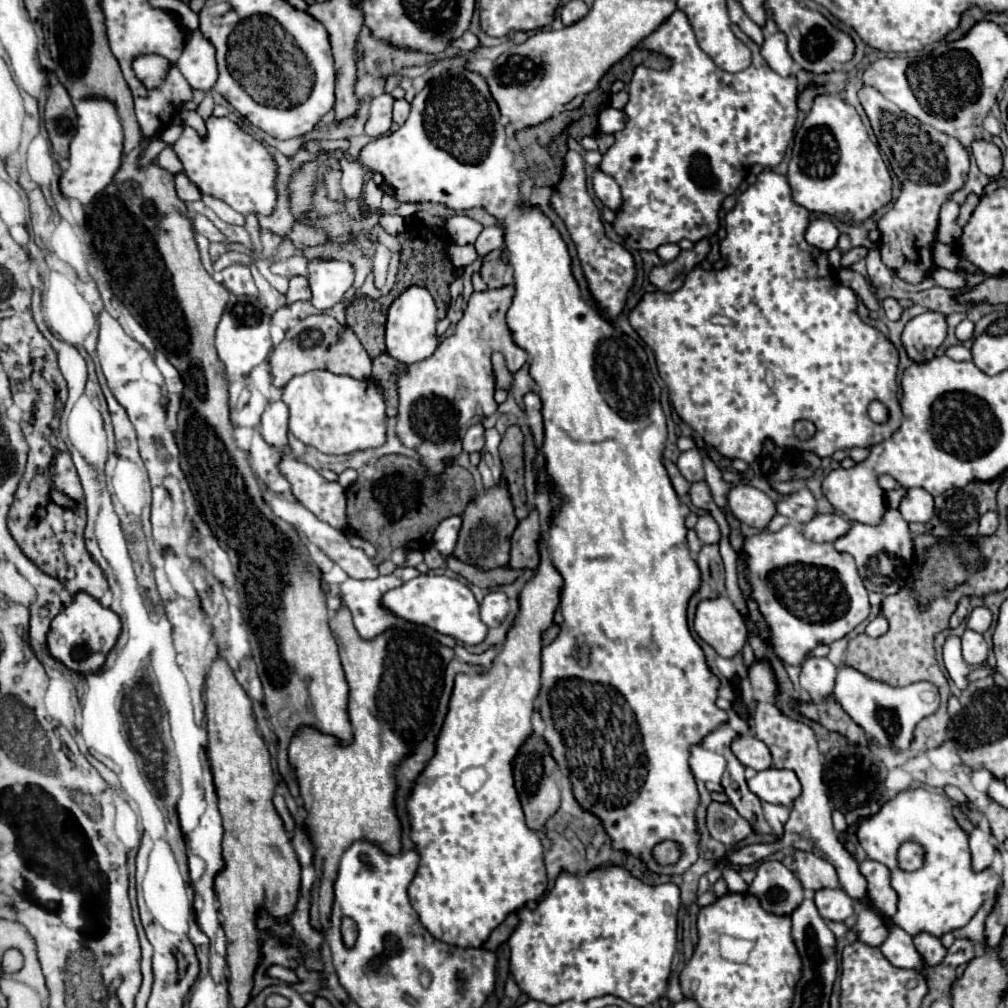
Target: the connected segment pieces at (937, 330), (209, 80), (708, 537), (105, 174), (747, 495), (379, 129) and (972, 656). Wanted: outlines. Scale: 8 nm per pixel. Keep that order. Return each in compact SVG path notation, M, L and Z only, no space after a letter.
M927 311L907 323L901 335L901 343L911 361L927 363L935 357L935 349L943 343L945 333L945 315L937 311Z
M193 31L191 41L185 45L183 55L177 61L179 71L193 89L209 91L217 81L217 63L215 49L199 31Z
M707 513L707 515L701 515L697 525L695 525L695 531L697 531L697 537L701 539L701 543L705 545L711 545L711 543L719 543L721 539L721 531L719 531L719 525L717 521Z
M83 99L75 105L77 111L77 135L71 141L69 169L61 175L59 187L63 197L77 199L87 205L99 191L103 191L121 165L123 155L123 131L115 107L105 99Z
M741 483L733 487L727 499L733 515L753 529L765 529L775 515L775 503L763 491L751 485Z
M383 93L379 97L373 99L371 103L371 111L369 111L369 121L365 125L365 133L371 137L381 137L389 131L391 127L391 109L393 109L393 95Z
M967 629L961 639L963 639L963 659L969 665L983 665L987 659L987 643L983 635Z

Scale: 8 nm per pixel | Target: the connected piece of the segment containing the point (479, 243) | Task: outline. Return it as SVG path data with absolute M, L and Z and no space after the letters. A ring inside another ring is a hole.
M485 227L483 233L475 241L475 249L477 249L477 253L481 257L485 257L493 249L503 247L503 243L505 243L505 231L503 231L503 227Z

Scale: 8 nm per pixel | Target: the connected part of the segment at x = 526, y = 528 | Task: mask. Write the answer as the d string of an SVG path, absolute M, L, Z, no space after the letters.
M531 511L527 519L519 521L511 537L511 569L535 569L539 565L537 539L541 537L539 513Z

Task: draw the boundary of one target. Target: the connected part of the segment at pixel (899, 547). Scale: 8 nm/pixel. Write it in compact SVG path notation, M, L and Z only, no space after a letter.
M887 509L879 525L865 525L859 521L851 521L851 529L835 541L835 549L853 555L867 591L893 595L899 593L911 581L913 571L917 567L913 539L915 535L911 533L907 521L899 515L899 511Z

